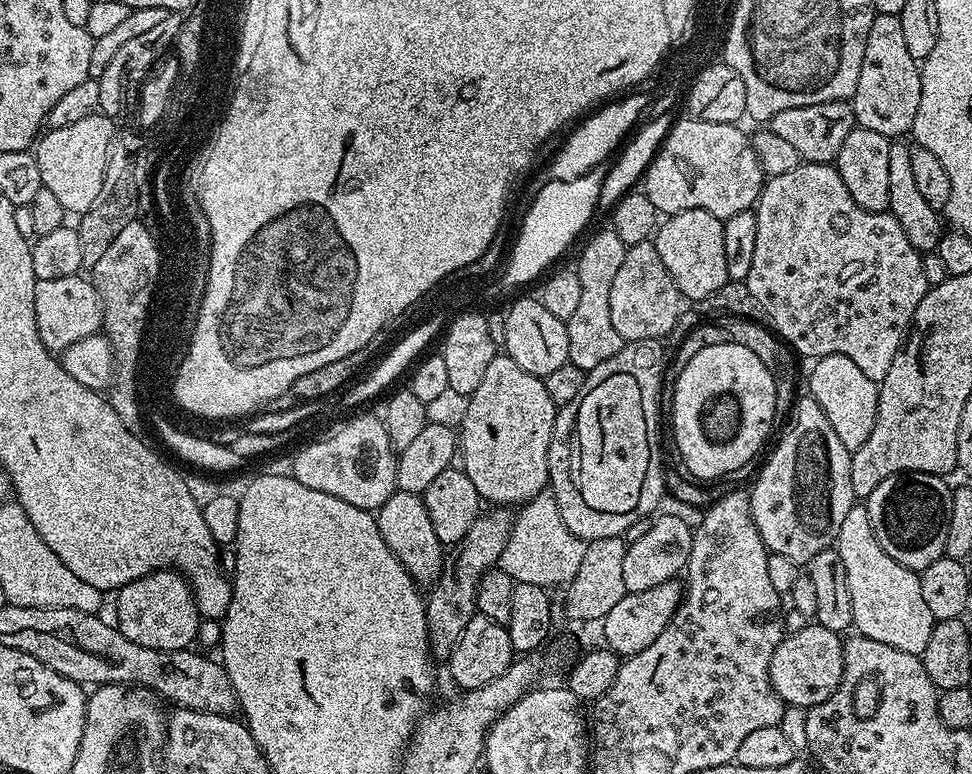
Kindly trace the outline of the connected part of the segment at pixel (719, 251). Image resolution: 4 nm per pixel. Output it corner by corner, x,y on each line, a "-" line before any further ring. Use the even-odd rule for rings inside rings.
701,208
673,212
654,233
654,243
662,257
662,266
670,270
676,289
685,301
695,302
714,294
718,286
728,283
726,249
722,243
724,221

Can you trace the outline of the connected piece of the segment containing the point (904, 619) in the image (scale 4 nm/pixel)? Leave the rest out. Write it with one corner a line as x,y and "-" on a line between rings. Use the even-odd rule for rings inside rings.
853,503
850,514
846,514
842,527
838,529
834,547
842,558
842,566
846,566
855,631
866,638
874,638
874,642
886,642
886,646
894,646
903,652
915,656
923,654
926,642
930,642
934,621
926,601
922,599
920,577
906,566
894,562
894,558
878,546
878,538
874,538
874,530
870,526
868,509
863,503

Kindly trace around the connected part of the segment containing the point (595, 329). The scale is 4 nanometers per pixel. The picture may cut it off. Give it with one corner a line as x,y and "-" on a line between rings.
604,226
584,244
580,257
574,261
578,274
578,282
582,285
582,295
578,307
568,319
568,363
581,368
586,374
594,370
594,366
602,366
606,358
614,358
618,350
622,350
625,340
614,330
614,322
610,322
610,290
614,287
614,278
622,267
622,258
626,258
628,245
618,238
611,226

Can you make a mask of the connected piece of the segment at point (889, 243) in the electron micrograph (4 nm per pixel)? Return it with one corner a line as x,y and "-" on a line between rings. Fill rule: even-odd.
807,162
794,170
786,170
786,174
771,177
760,189
754,211
758,239
746,283
750,294
758,298
758,306
762,306
775,335
793,353
801,352
811,358
842,354
850,358
866,378
877,382
884,380
890,362
894,362
912,327
914,310
918,310
918,302
922,302
929,290
921,253
910,246
898,220
887,210
868,212
860,208
854,198
850,198
846,182
842,182
832,164

